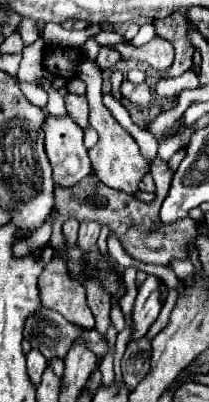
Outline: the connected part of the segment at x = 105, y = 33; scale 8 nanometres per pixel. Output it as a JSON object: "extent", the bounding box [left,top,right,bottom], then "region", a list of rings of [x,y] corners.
{"extent":[95,30,125,46],"region":[[[101,30],[101,32],[95,36],[95,40],[97,40],[101,46],[115,46],[115,44],[125,42],[125,38],[123,38],[121,34],[113,32],[113,30]]]}

